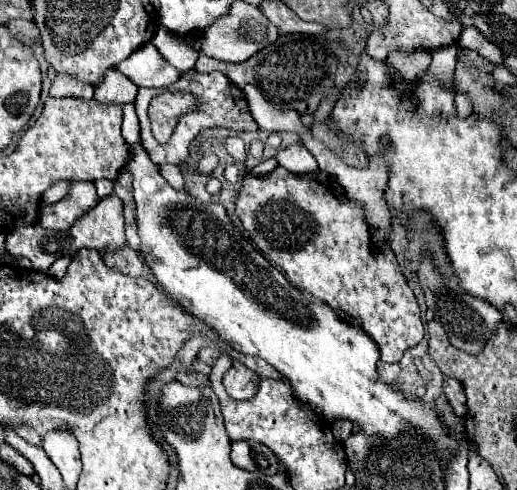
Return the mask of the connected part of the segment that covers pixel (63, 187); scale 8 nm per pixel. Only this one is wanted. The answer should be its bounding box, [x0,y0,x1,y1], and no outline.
[43,182,69,204]

